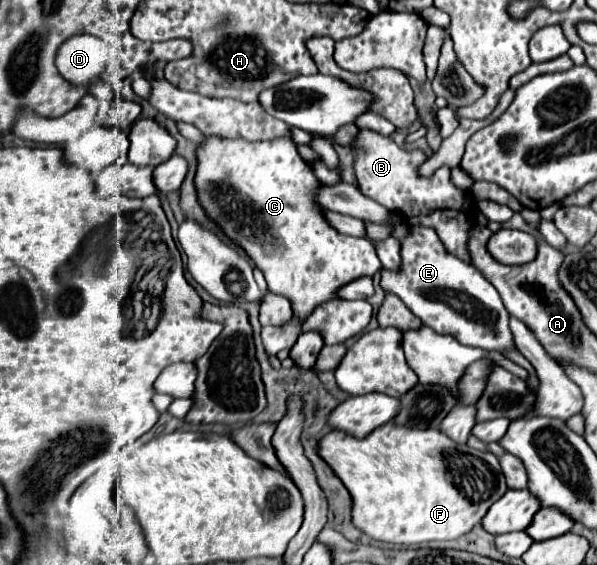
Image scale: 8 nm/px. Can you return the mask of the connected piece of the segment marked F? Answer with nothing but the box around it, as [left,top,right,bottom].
[319,422,507,544]

